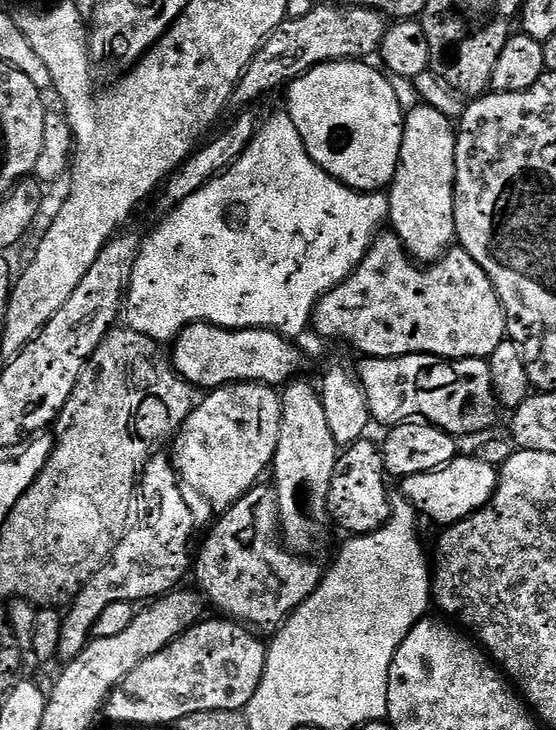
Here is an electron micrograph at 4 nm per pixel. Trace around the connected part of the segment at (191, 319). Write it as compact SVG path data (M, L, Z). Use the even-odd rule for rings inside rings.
M287 111L276 112L268 121L261 123L256 129L252 141L246 150L228 168L210 183L204 184L190 198L186 198L163 217L164 220L149 236L143 237L140 253L134 262L132 277L128 279L128 287L122 305L122 320L130 330L138 330L138 334L146 334L157 342L175 341L182 329L190 324L213 324L219 328L269 328L271 332L279 332L281 336L297 338L304 331L309 331L312 322L312 311L316 304L330 290L339 286L362 262L368 253L374 237L381 231L388 220L388 197L383 191L357 192L347 188L341 180L336 180L326 170L322 170L310 158L306 146L302 142L302 134L298 134L298 126L288 117Z

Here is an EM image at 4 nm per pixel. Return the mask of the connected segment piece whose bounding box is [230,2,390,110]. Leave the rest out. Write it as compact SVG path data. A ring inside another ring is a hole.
M317 3L302 18L285 20L264 39L264 45L254 54L250 66L240 75L236 89L232 92L231 107L248 110L263 96L283 89L304 75L314 66L329 64L335 60L367 61L380 51L382 38L390 27L389 21L369 8L346 8L343 3ZM372 56L372 57L368 57Z

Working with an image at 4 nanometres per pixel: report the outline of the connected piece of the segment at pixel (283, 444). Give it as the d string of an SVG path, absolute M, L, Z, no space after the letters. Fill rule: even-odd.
M305 378L288 381L282 388L282 430L278 450L270 465L270 476L276 479L274 491L280 503L280 518L285 533L312 544L328 520L328 499L333 499L337 483L338 445L326 422L320 394L315 383Z

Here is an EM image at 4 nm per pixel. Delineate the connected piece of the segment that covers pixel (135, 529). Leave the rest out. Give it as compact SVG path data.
M154 454L144 465L144 471L140 474L138 487L134 497L134 519L130 527L120 540L120 545L112 551L112 556L108 563L103 564L86 582L86 586L76 595L75 600L71 601L64 617L64 630L61 636L61 646L59 659L69 662L75 659L85 647L87 647L92 636L92 627L94 622L110 606L119 600L131 600L133 602L148 602L153 598L159 598L165 592L173 591L176 584L183 578L194 564L194 548L192 552L192 531L196 528L196 520L192 517L192 508L188 505L189 497L182 487L177 475L176 469L172 467L171 459L167 455Z

